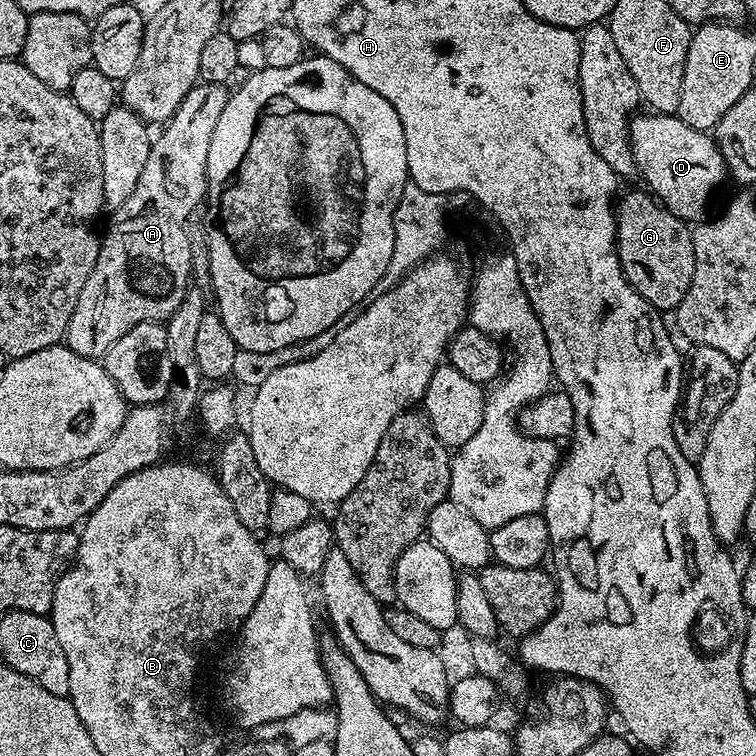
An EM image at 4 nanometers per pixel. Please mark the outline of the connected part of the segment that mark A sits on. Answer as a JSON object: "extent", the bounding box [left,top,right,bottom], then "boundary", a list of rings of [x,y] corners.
{"extent":[66,83,229,361],"boundary":[[[197,83],[190,94],[182,98],[182,106],[178,106],[176,113],[163,125],[164,133],[153,139],[146,166],[142,166],[142,174],[138,177],[138,186],[134,186],[130,198],[111,213],[108,233],[103,233],[100,242],[98,262],[94,262],[94,270],[90,278],[86,278],[86,286],[82,286],[82,294],[78,294],[78,306],[74,306],[66,333],[66,347],[74,350],[74,354],[99,361],[126,330],[142,322],[167,322],[182,306],[192,279],[194,240],[188,237],[188,219],[199,204],[201,207],[205,203],[208,195],[210,142],[218,118],[222,118],[222,110],[226,110],[229,95],[229,89],[223,84]]]}

